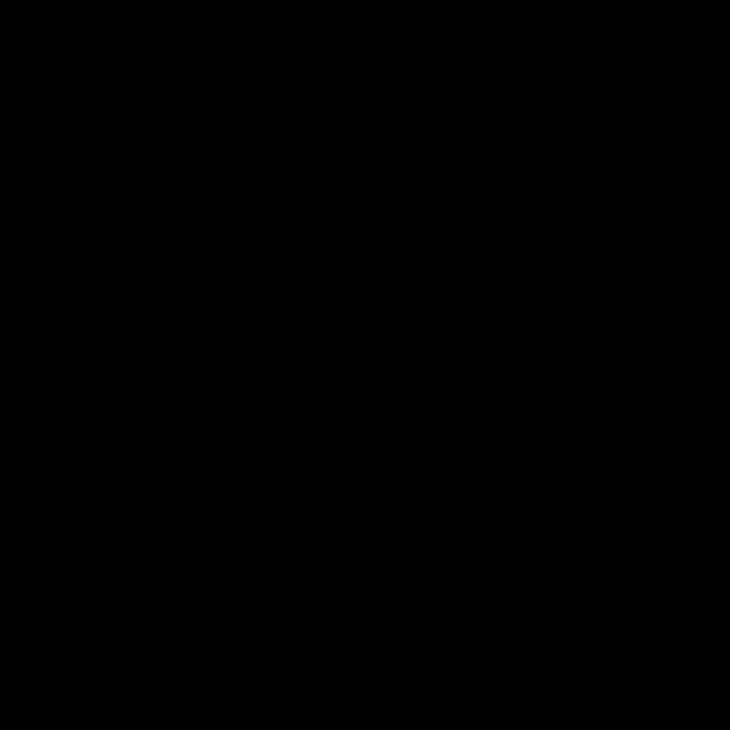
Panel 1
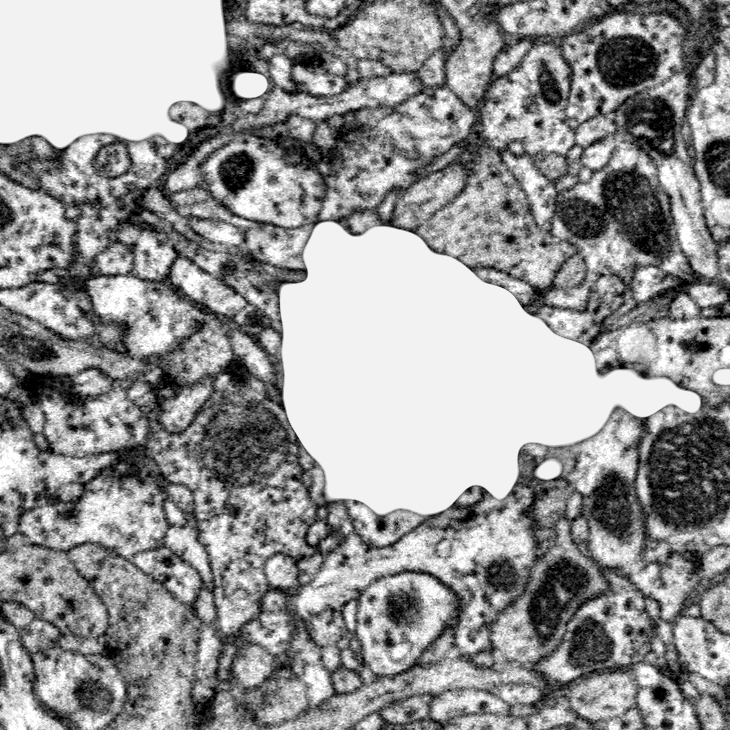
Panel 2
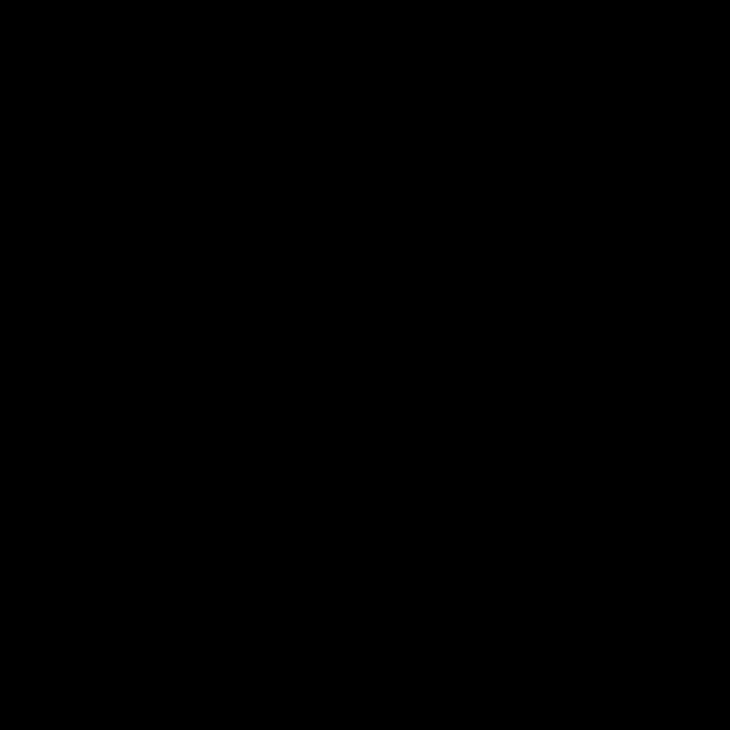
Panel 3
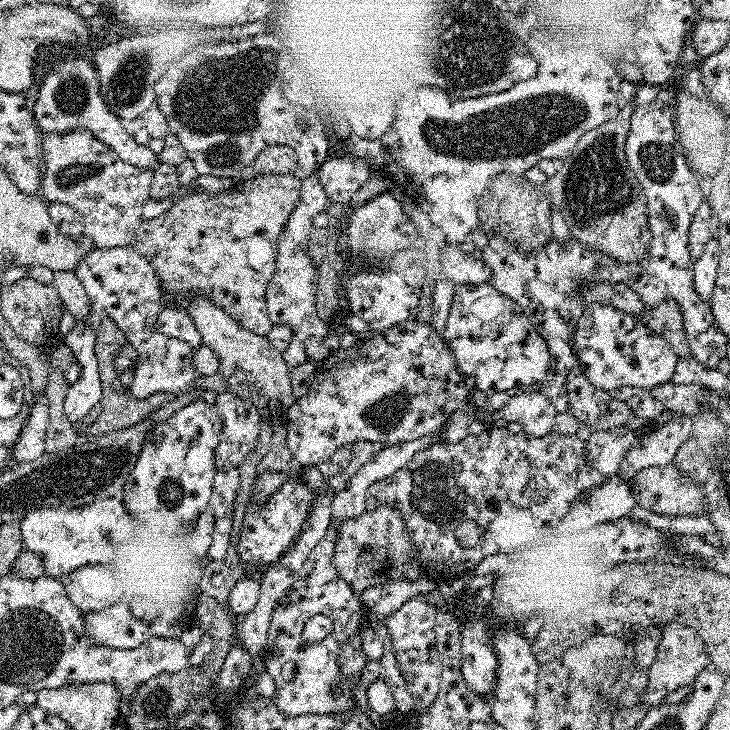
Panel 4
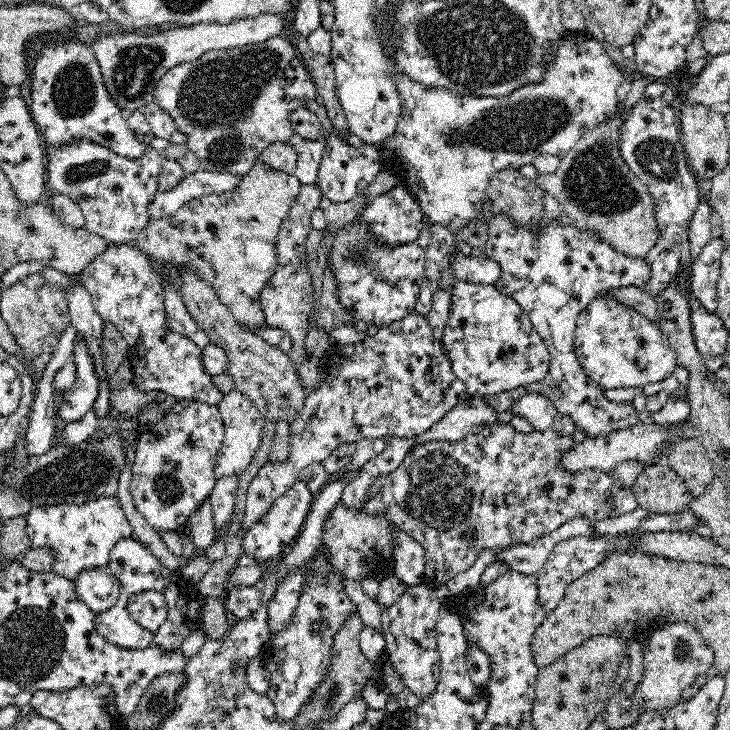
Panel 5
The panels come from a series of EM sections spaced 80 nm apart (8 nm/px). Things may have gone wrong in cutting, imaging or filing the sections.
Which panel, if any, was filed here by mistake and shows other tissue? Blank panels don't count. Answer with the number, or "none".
none

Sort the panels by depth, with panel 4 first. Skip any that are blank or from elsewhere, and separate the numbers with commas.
4, 5, 2

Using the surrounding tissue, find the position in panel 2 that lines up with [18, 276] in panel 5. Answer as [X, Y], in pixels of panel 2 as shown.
[436, 14]

